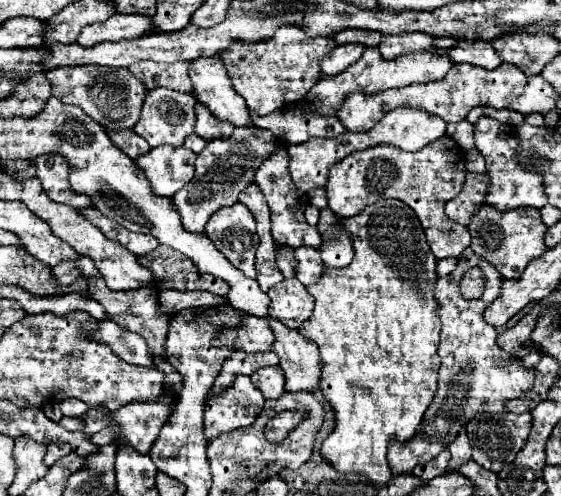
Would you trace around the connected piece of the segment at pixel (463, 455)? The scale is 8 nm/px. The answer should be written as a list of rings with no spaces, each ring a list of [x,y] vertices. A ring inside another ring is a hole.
[[[461,429],[461,433],[457,435],[457,441],[449,445],[449,451],[451,451],[451,461],[449,461],[447,471],[457,471],[461,465],[465,465],[471,459],[471,445],[465,435],[465,429]]]

